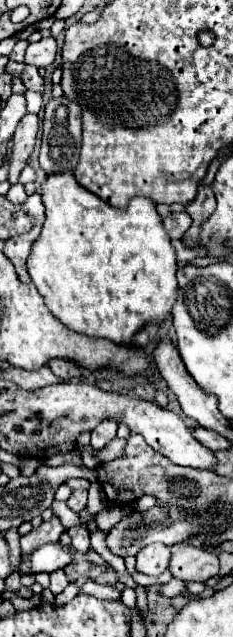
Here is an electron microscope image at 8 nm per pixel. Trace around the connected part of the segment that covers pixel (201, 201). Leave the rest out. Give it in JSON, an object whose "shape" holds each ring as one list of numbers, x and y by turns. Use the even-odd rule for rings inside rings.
{"shape":[[200,185,196,199,186,205,186,213,192,217,192,227,184,235,184,241,188,245,196,241,200,225,204,223,204,219,208,219,208,215,212,215,214,209,216,209,216,197,212,191,212,185]]}

